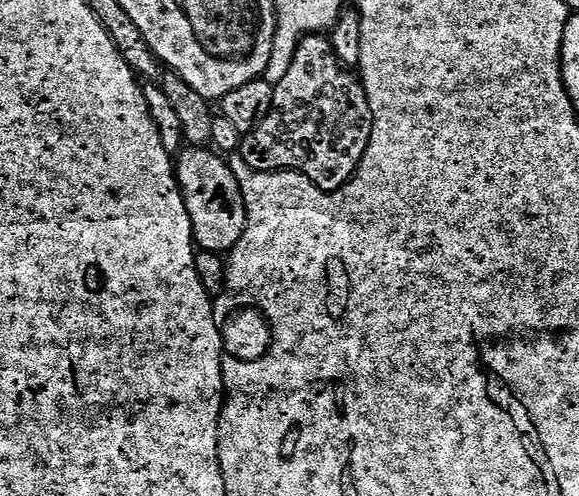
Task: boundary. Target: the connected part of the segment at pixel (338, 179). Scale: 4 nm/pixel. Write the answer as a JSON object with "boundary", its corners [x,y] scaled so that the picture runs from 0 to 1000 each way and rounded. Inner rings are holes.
{"boundary":[[[534,69],[518,83],[494,157],[473,173],[473,206],[466,230],[415,286],[413,321],[423,323],[442,347],[503,343],[520,347],[560,387],[580,387],[608,361],[642,276],[642,224],[623,155],[589,129],[560,69]]]}

